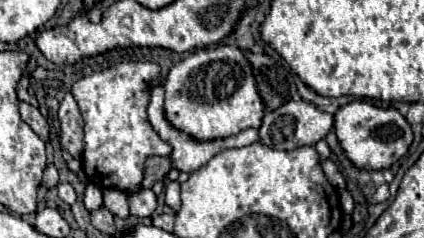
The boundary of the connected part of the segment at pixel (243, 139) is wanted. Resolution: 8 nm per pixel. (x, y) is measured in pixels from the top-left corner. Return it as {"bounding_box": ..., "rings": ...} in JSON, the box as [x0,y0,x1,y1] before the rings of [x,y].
{"bounding_box":[148,86,258,172],"rings":[[[156,86],[152,88],[152,96],[150,96],[150,104],[148,104],[148,120],[152,124],[152,128],[172,146],[172,164],[180,170],[180,172],[194,172],[198,170],[200,166],[204,166],[212,156],[228,150],[228,148],[240,148],[240,146],[248,146],[248,144],[254,144],[258,142],[258,130],[256,128],[246,128],[242,132],[238,132],[236,136],[230,136],[230,138],[222,138],[222,140],[194,140],[190,138],[188,134],[184,134],[182,130],[174,128],[168,120],[166,120],[166,114],[164,114],[164,88],[162,86]]]}

